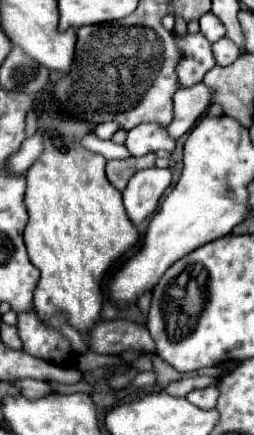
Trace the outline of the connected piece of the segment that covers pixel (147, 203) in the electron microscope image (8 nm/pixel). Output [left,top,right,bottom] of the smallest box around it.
[122,167,172,225]

